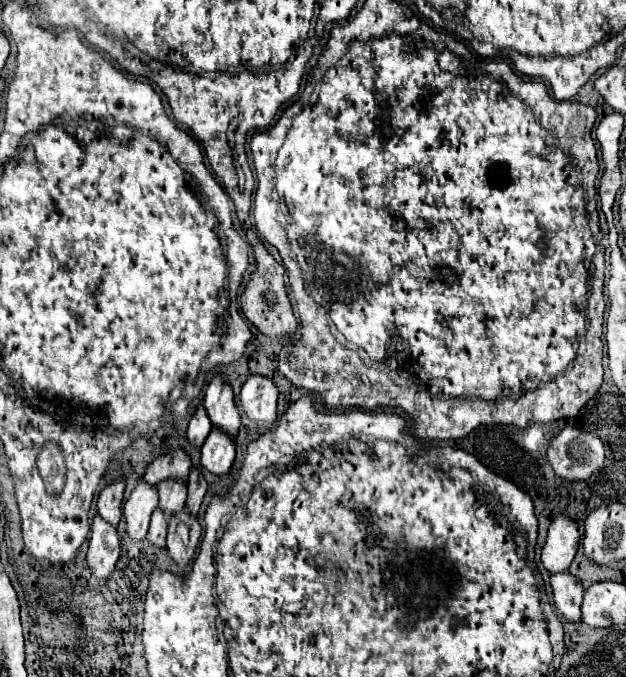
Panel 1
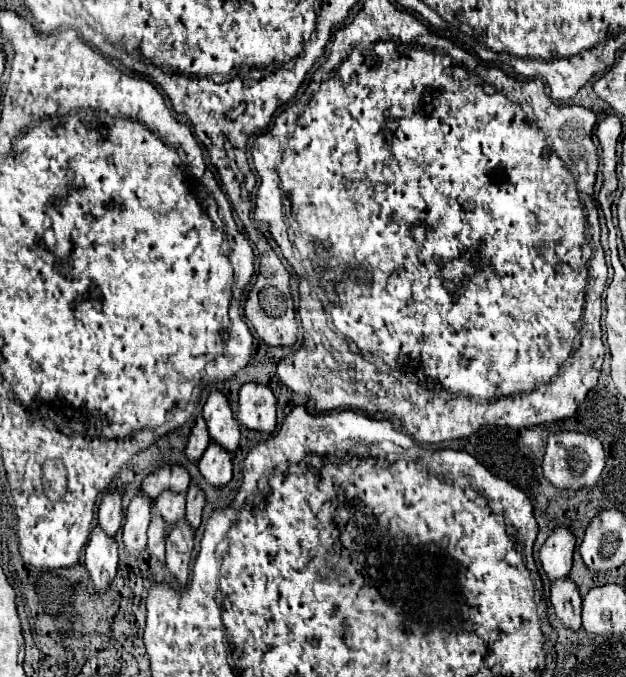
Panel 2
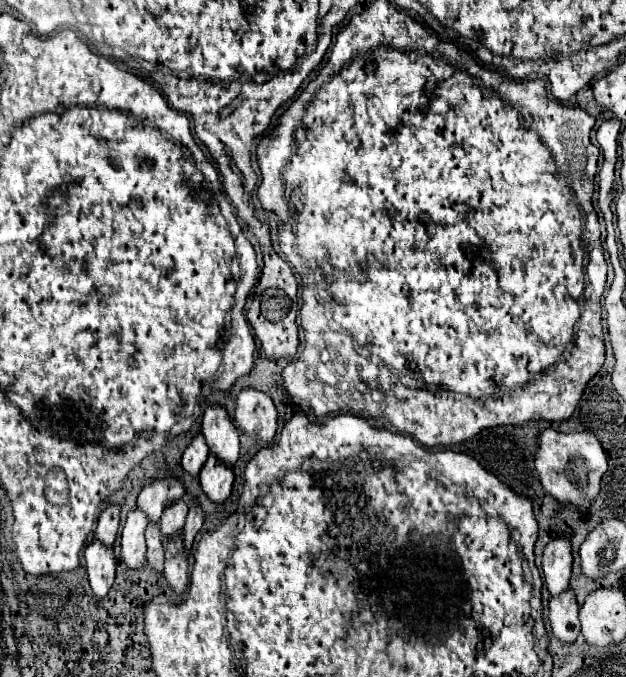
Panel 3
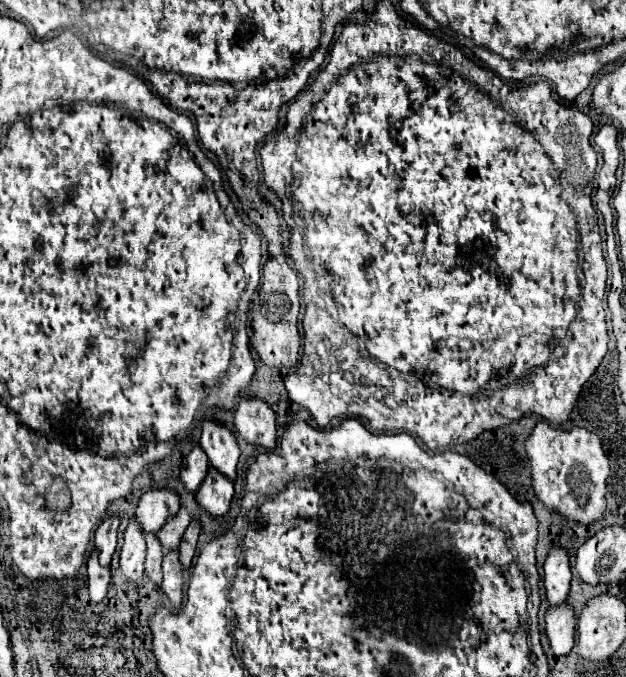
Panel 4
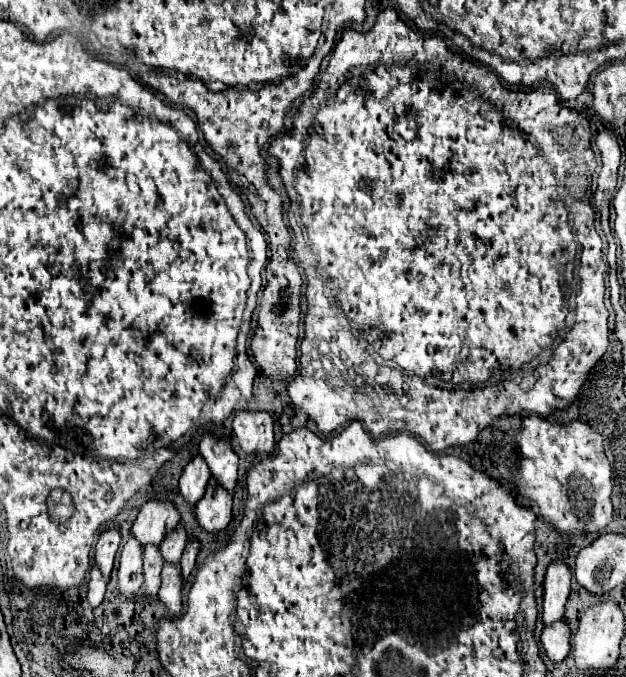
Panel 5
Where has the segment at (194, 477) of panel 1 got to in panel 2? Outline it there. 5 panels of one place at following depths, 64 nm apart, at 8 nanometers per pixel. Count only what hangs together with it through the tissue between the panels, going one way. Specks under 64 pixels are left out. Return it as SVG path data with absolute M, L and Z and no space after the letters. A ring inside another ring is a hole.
M190 484L188 492L186 492L186 520L192 526L192 530L198 530L200 522L202 522L202 508L204 508L204 492L196 486Z

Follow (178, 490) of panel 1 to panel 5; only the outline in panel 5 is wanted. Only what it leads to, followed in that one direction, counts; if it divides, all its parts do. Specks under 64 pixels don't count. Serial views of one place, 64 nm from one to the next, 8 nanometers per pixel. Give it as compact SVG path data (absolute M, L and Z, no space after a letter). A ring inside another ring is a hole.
M178 526L174 532L168 532L164 542L160 544L160 554L162 554L164 562L178 568L186 544L188 544L188 534L184 532L182 526Z

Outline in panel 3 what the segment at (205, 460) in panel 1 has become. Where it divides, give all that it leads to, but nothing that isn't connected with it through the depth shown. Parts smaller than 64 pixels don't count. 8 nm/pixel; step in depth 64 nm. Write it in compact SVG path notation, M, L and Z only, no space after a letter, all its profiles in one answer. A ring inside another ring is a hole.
M208 456L200 472L200 486L206 498L212 504L224 504L226 498L232 494L232 482L234 482L232 470L220 464L214 456Z

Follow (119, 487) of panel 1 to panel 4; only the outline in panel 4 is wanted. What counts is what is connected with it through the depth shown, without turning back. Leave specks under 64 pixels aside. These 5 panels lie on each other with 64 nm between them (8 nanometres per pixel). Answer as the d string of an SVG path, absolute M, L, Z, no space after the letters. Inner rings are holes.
M106 518L98 530L96 530L96 550L98 550L98 556L100 556L100 564L104 566L110 566L110 560L112 560L112 554L116 550L116 540L118 540L118 518Z

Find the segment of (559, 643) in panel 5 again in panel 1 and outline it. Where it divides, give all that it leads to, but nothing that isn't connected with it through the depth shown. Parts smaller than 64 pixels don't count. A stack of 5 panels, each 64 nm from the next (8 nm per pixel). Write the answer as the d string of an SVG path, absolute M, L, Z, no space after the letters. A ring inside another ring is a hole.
M562 572L550 576L550 584L554 590L554 606L558 614L570 622L580 622L580 604L584 594L580 582L570 572Z

